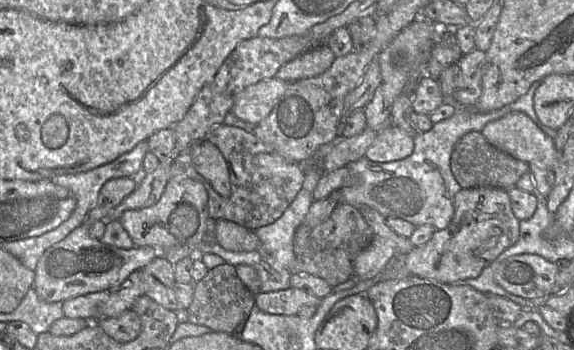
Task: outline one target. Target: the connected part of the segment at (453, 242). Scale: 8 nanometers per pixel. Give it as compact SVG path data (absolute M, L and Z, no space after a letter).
M462 188L455 195L455 212L446 229L436 230L423 246L405 255L406 267L413 276L456 284L477 278L520 236L520 220L514 215L507 190Z

